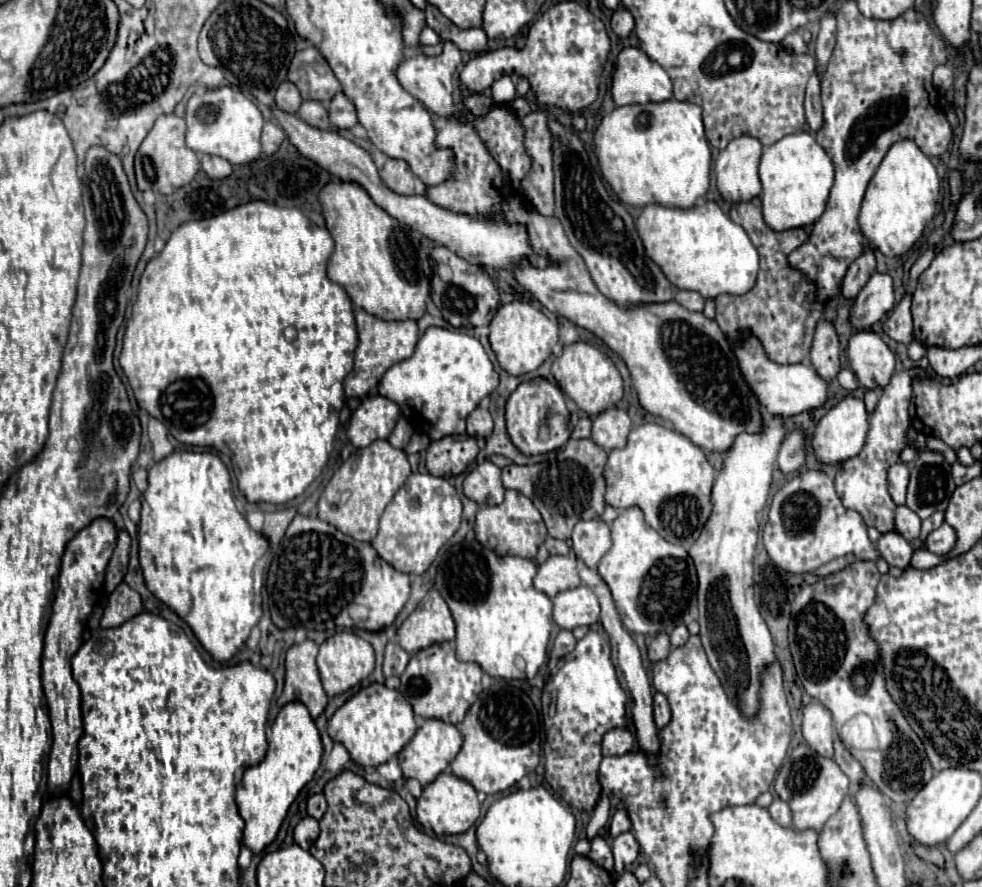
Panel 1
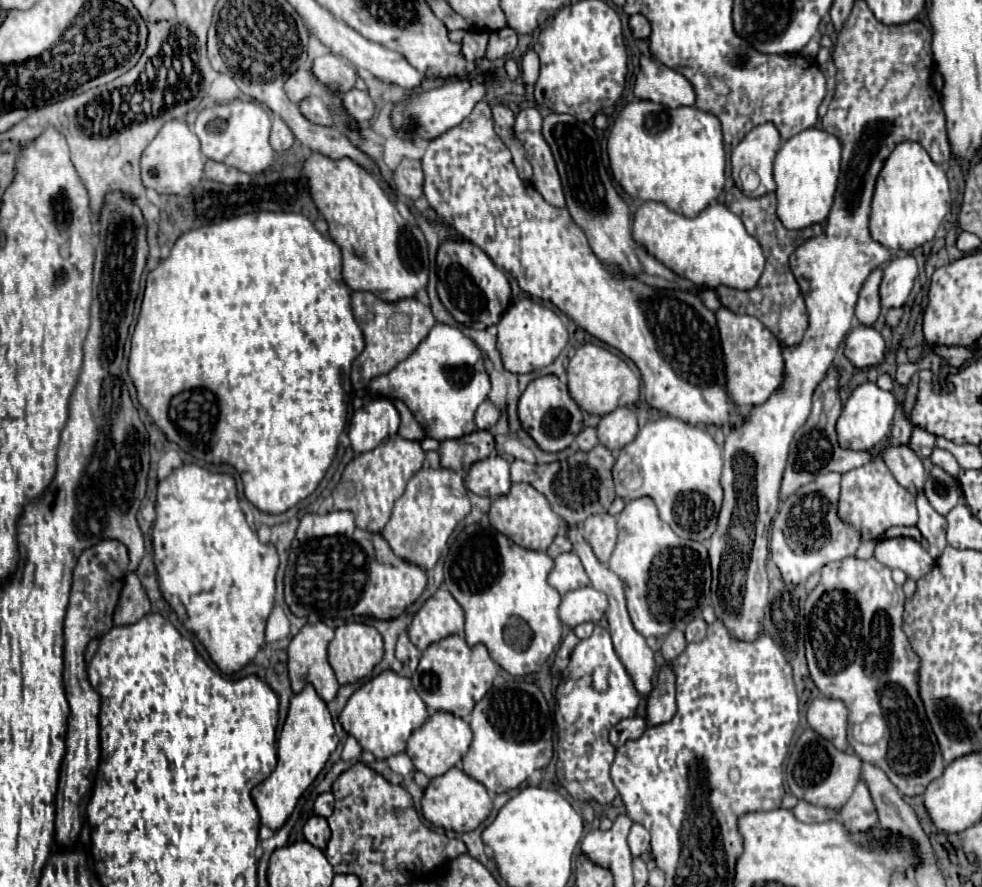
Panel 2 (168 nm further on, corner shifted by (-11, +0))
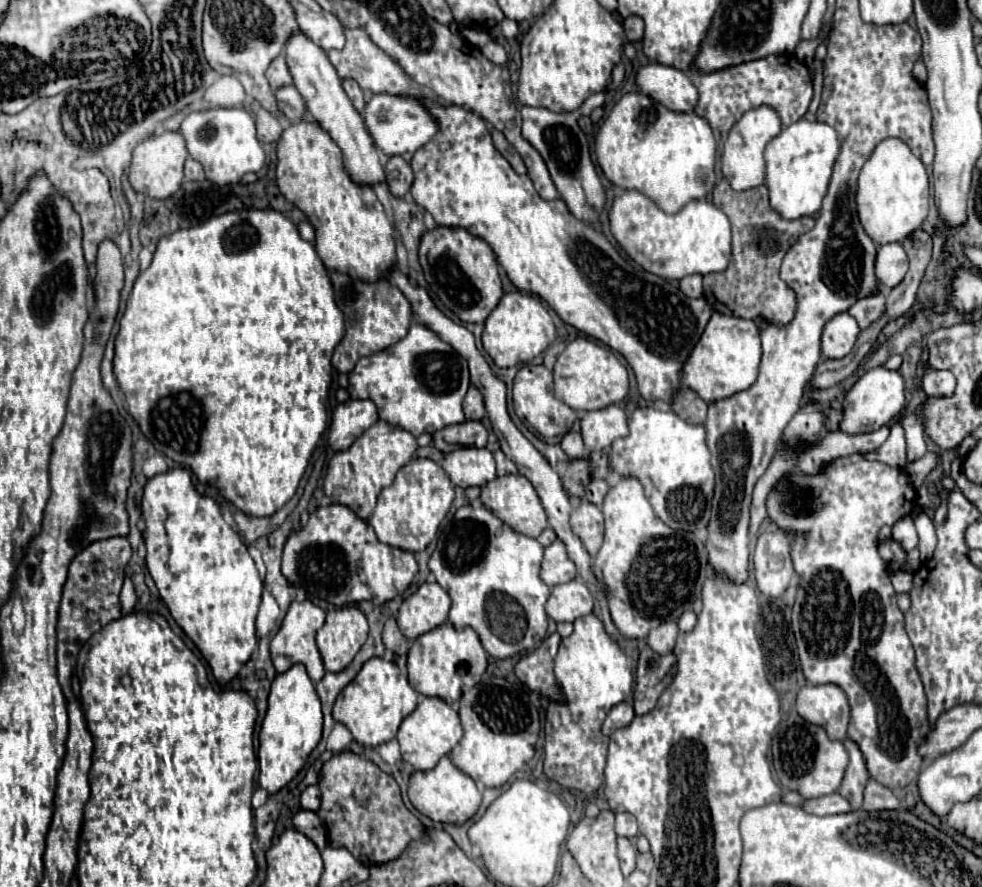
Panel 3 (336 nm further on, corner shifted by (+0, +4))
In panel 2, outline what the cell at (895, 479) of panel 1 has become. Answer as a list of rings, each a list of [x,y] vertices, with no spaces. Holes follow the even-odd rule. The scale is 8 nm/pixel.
[[[886,447],[882,451],[882,457],[896,477],[896,481],[908,489],[912,495],[918,495],[922,491],[924,479],[926,479],[926,469],[918,455],[910,447]]]

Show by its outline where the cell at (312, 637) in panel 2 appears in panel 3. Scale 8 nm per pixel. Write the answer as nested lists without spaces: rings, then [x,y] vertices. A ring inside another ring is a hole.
[[[305,599],[303,603],[293,601],[289,605],[289,611],[283,617],[283,623],[281,623],[277,635],[271,639],[271,659],[273,659],[273,665],[275,665],[277,673],[287,671],[287,665],[303,663],[307,667],[307,673],[309,673],[313,683],[317,683],[325,675],[325,667],[323,667],[321,655],[319,655],[319,649],[315,645],[315,633],[317,633],[317,629],[323,627],[325,615],[327,613],[321,607],[317,607],[315,603],[311,603],[309,599]]]

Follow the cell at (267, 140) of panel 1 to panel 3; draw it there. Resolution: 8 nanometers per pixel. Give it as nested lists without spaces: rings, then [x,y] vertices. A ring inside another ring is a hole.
[[[265,109],[257,111],[255,125],[257,125],[257,139],[261,143],[275,143],[283,133],[283,123]]]

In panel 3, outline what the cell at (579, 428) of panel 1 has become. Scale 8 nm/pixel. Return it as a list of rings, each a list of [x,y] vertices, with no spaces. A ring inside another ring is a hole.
[[[567,433],[563,439],[561,439],[561,449],[567,453],[569,459],[579,459],[585,455],[585,445],[583,445],[583,439],[579,433]]]

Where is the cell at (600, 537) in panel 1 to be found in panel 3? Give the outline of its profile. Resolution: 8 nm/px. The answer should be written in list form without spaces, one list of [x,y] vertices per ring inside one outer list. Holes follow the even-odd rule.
[[[583,501],[571,511],[571,529],[581,537],[589,555],[595,555],[603,543],[603,513],[597,505]]]

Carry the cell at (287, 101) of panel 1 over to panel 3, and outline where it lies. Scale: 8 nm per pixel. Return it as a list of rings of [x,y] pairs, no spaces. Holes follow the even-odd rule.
[[[277,55],[271,61],[269,69],[265,71],[265,77],[267,77],[271,89],[279,89],[279,87],[285,87],[285,85],[291,85],[293,83],[291,73],[287,69],[287,63],[285,63],[285,57],[283,55]]]

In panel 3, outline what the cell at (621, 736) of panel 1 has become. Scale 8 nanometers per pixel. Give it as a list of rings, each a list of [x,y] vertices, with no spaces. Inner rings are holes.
[[[619,703],[619,705],[615,705],[615,707],[609,711],[609,715],[607,715],[605,723],[603,723],[603,733],[605,733],[605,735],[611,735],[615,729],[627,727],[633,717],[635,717],[633,705],[629,705],[629,703]]]

